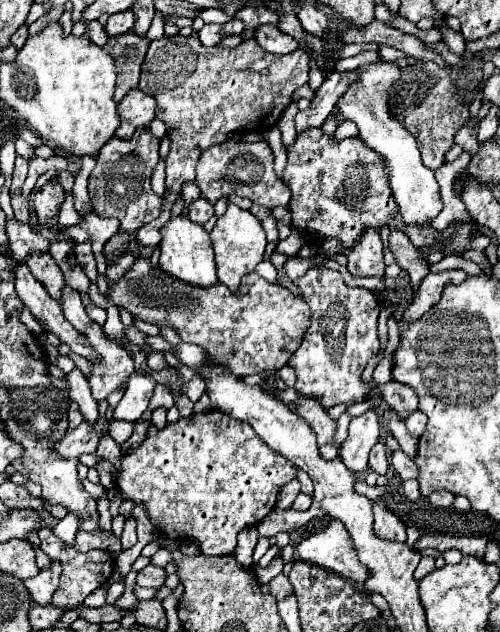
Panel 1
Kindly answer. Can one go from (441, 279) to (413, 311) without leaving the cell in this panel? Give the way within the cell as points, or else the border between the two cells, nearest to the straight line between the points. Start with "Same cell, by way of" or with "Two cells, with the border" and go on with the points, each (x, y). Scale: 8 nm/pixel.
Same cell, by way of (424, 296)

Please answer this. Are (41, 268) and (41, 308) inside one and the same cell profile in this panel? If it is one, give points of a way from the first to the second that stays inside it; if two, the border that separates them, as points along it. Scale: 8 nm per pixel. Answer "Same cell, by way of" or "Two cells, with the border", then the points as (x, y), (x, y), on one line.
Two cells, with the border (26, 263), (27, 267), (31, 270), (32, 276), (37, 281), (40, 281), (41, 285), (46, 289), (48, 296), (53, 298), (53, 301), (60, 303)

